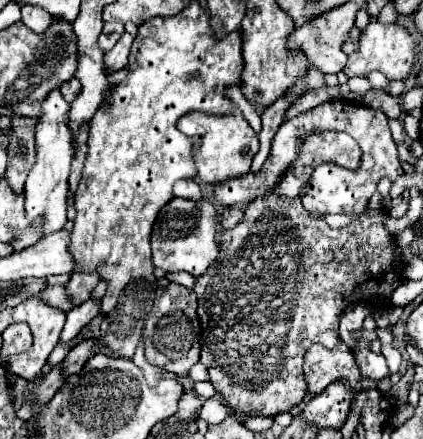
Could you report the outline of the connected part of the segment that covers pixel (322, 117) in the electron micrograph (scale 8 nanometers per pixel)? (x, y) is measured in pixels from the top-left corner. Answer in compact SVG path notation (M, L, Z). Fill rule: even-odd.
M342 99L322 103L304 115L298 115L290 121L284 121L272 139L272 143L276 143L276 145L272 145L272 153L270 153L268 161L264 163L264 171L260 171L256 175L246 173L242 177L236 177L232 181L224 181L224 183L216 185L214 187L216 203L226 205L226 207L246 205L254 197L264 195L270 187L274 187L284 177L284 169L290 169L292 163L298 159L298 149L302 147L302 141L306 137L310 137L318 131L332 131L332 129L334 131L346 131L348 135L352 135L362 149L364 161L362 161L360 169L346 173L346 179L330 179L330 193L316 193L316 209L308 209L308 211L324 213L324 215L328 215L328 213L360 215L366 209L372 193L376 191L378 181L384 177L390 181L396 181L398 175L404 175L404 171L402 171L402 165L398 159L396 143L394 143L390 129L388 129L388 117L378 109Z

